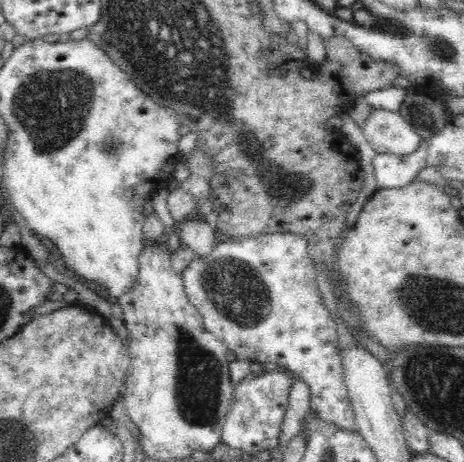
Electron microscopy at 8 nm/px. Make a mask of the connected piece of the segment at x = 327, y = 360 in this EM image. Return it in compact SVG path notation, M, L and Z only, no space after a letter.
M272 232L270 234L260 234L258 236L246 236L246 238L228 238L218 241L212 248L208 256L202 259L194 258L188 262L185 270L181 273L184 283L184 290L190 304L196 306L200 317L204 320L207 332L210 332L216 339L222 342L228 350L234 351L237 358L245 360L248 363L274 363L279 365L280 369L288 371L294 375L297 381L304 381L310 388L310 408L312 412L327 423L334 423L341 429L348 431L358 431L355 421L355 414L351 407L351 402L343 380L343 367L338 355L339 338L337 326L326 305L320 297L320 292L316 285L315 262L306 250L307 242L303 234L294 234L293 232Z

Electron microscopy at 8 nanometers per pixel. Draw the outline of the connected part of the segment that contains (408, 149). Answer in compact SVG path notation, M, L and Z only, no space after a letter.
M372 108L362 131L377 153L407 155L414 152L422 140L422 136L398 111Z

